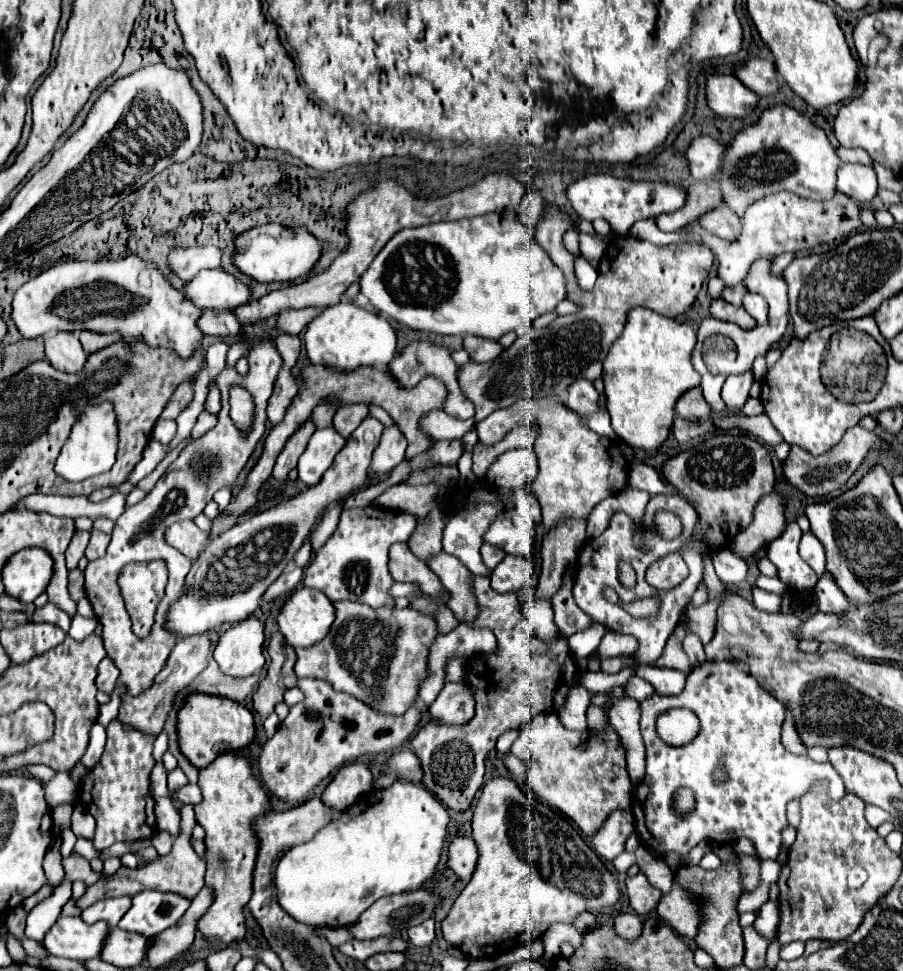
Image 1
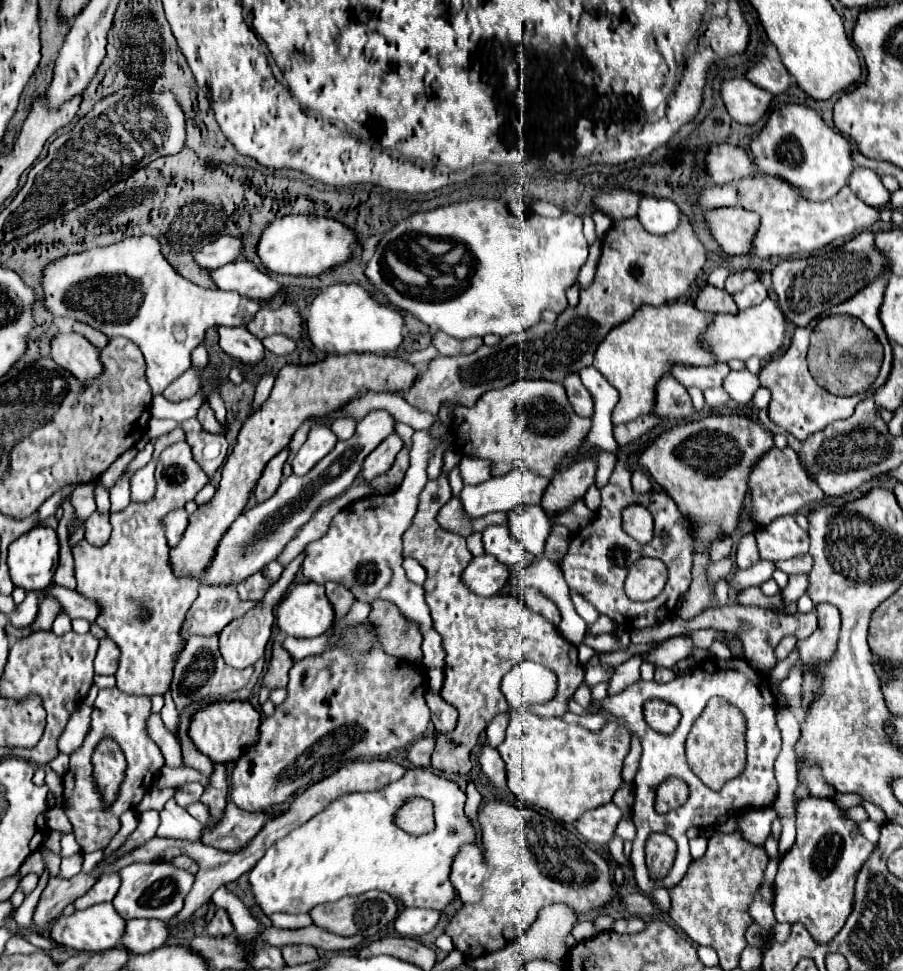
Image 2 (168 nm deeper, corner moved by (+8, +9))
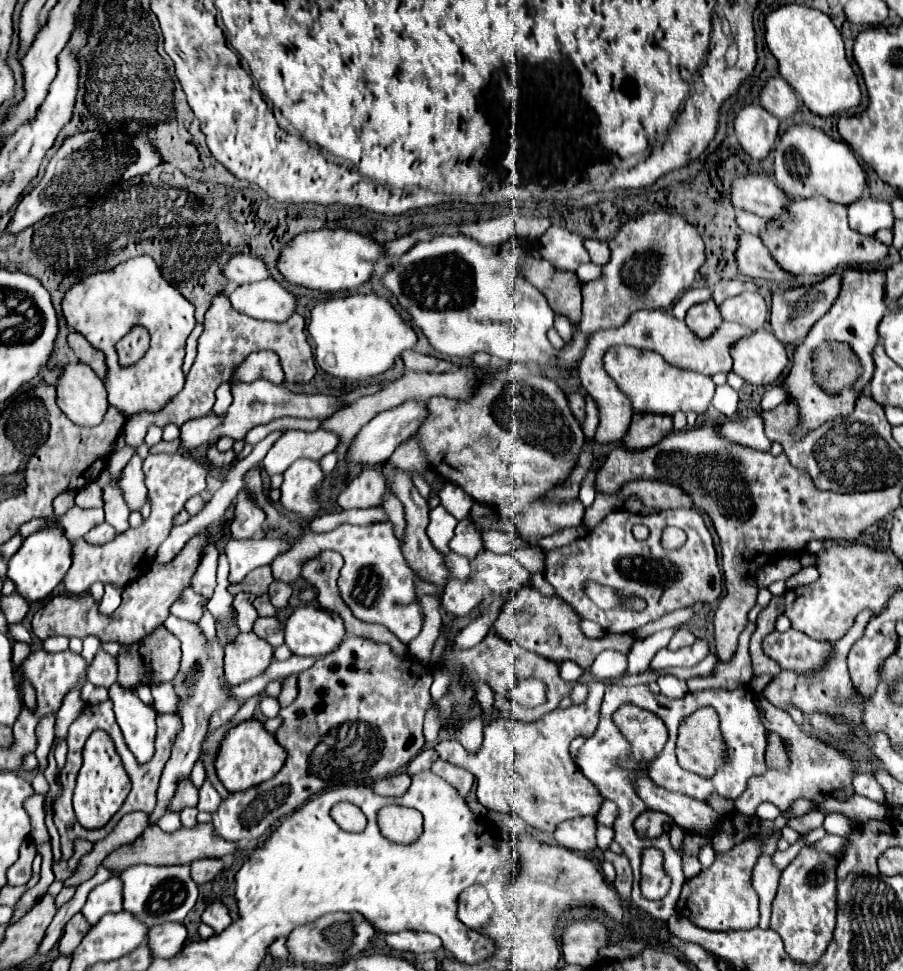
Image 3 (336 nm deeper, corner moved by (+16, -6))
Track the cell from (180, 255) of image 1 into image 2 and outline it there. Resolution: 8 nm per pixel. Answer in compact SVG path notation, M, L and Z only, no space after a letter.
M220 235L216 241L210 241L208 245L204 245L196 255L194 261L200 267L206 269L216 269L226 265L228 261L236 261L240 259L240 251L242 251L242 243L236 237L230 235Z

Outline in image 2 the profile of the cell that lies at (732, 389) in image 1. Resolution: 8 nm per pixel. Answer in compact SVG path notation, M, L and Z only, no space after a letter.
M726 363L710 365L710 367L676 367L670 371L684 387L722 387L724 379L728 377L730 367Z

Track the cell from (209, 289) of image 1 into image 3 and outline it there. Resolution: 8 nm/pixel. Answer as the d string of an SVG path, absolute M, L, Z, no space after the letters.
M262 280L260 284L238 286L230 294L230 302L238 312L270 322L288 320L298 306L296 296L280 286L276 280Z

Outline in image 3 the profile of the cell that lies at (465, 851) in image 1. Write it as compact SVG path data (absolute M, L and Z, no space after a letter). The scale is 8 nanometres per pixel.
M484 886L470 888L460 898L460 914L458 916L468 928L482 930L490 922L492 914L494 914L494 904L490 902Z

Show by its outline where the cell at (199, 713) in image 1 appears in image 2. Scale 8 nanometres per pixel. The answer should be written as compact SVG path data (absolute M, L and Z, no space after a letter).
M216 701L202 705L190 721L188 737L212 763L230 763L240 757L240 751L256 743L260 727L260 713L246 701Z

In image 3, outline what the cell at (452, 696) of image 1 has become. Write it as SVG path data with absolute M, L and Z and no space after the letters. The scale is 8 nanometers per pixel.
M588 682L588 698L580 706L566 710L556 708L536 722L496 718L484 728L484 758L468 758L466 750L456 740L446 740L436 746L442 760L470 770L478 778L478 802L488 812L504 812L522 818L528 826L554 832L564 820L578 816L596 816L602 800L596 786L584 780L584 774L570 760L568 746L576 736L592 736L598 724L604 682Z

